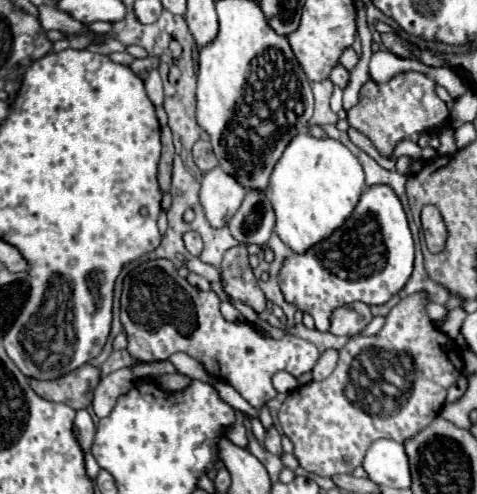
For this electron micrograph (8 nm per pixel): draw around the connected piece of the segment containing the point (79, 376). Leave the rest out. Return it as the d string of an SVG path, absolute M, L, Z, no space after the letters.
M84 364L82 368L76 368L74 372L60 376L56 380L28 378L28 384L44 400L64 402L70 408L80 410L92 402L92 392L98 386L98 380L100 380L100 370L90 364Z

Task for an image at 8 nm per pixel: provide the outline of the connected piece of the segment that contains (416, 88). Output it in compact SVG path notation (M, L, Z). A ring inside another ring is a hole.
M404 72L402 76L394 76L394 80L380 86L368 80L360 88L358 104L348 110L348 124L350 128L370 138L380 156L390 158L398 142L402 140L418 142L422 132L440 130L450 120L448 106L436 96L434 86L436 82L430 80L428 76L422 76L420 72Z

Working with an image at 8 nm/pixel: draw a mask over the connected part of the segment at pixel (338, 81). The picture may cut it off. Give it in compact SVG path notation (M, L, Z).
M336 64L334 68L332 68L332 72L330 72L330 76L328 76L336 86L340 86L340 88L344 88L346 84L348 84L348 70L344 68L344 66L340 66L340 64Z

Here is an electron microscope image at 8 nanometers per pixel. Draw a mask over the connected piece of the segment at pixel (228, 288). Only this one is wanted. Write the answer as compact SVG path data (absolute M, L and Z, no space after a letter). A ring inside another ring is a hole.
M234 246L224 254L220 276L228 298L244 302L246 306L254 308L260 314L266 310L266 298L248 264L246 246Z

